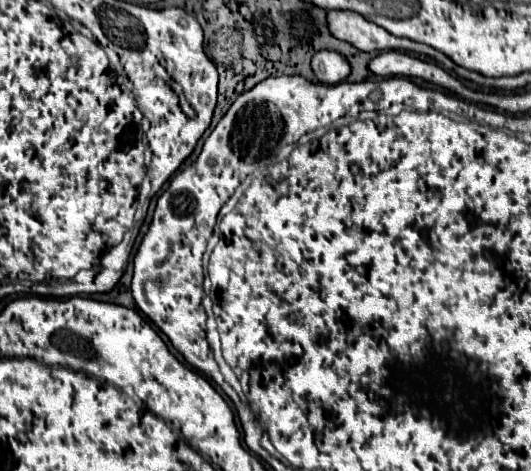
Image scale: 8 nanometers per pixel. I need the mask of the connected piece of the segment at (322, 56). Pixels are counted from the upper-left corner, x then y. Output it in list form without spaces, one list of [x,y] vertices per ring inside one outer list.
[[[322,50],[314,54],[312,58],[312,72],[322,84],[338,84],[350,74],[350,66],[346,58],[342,58],[338,52]]]

